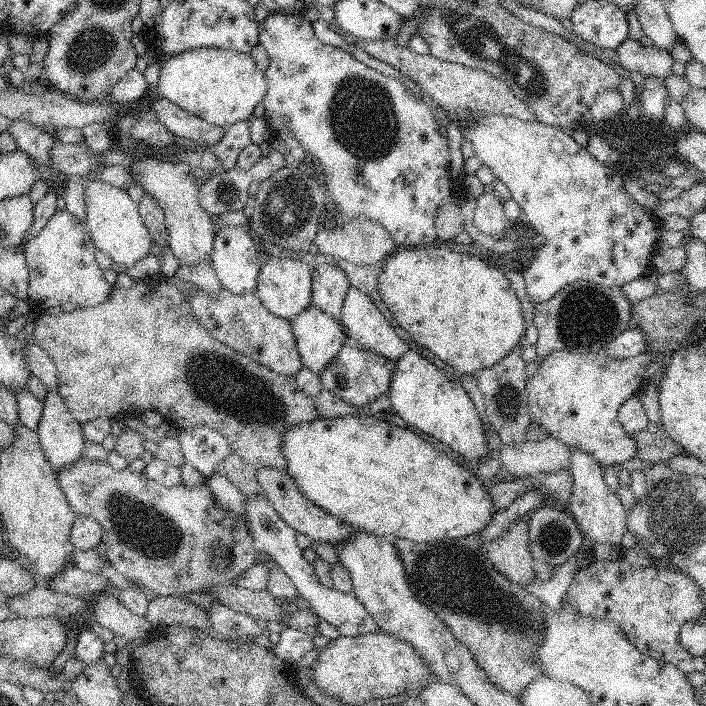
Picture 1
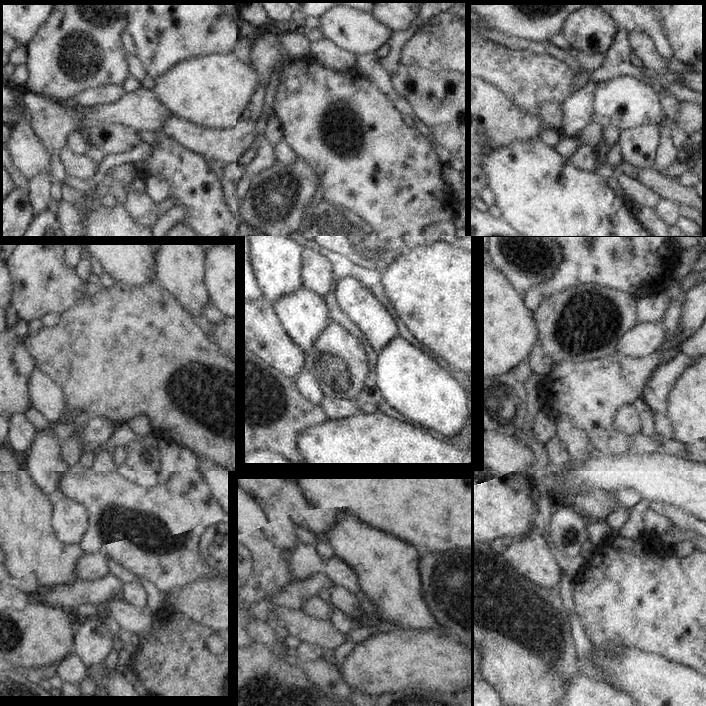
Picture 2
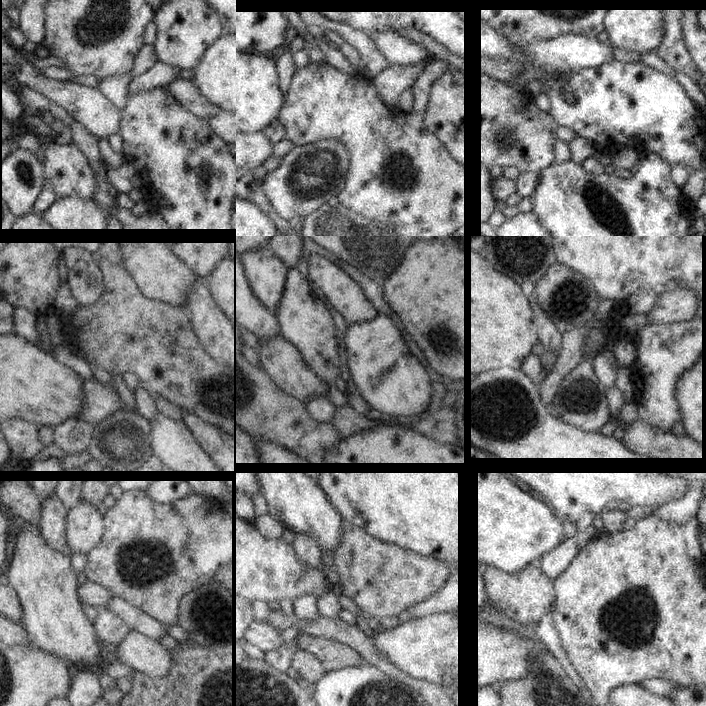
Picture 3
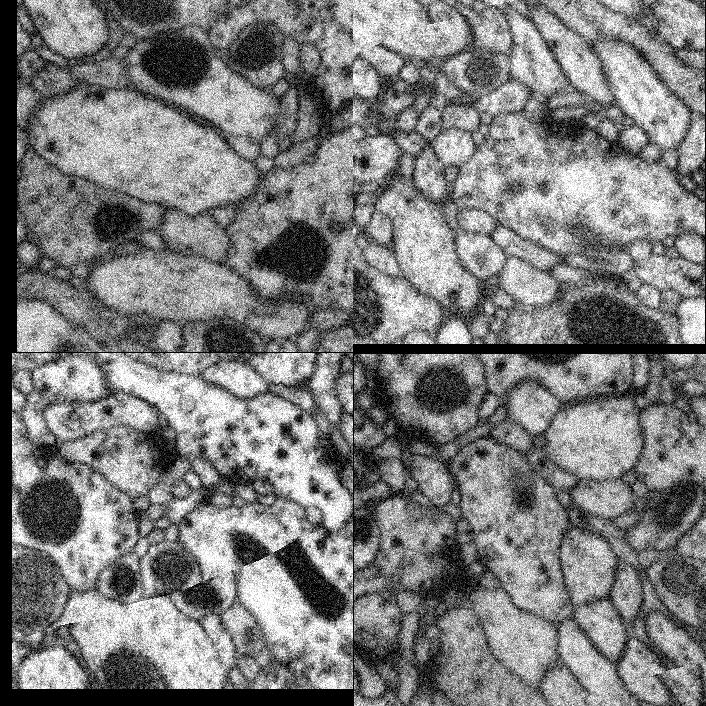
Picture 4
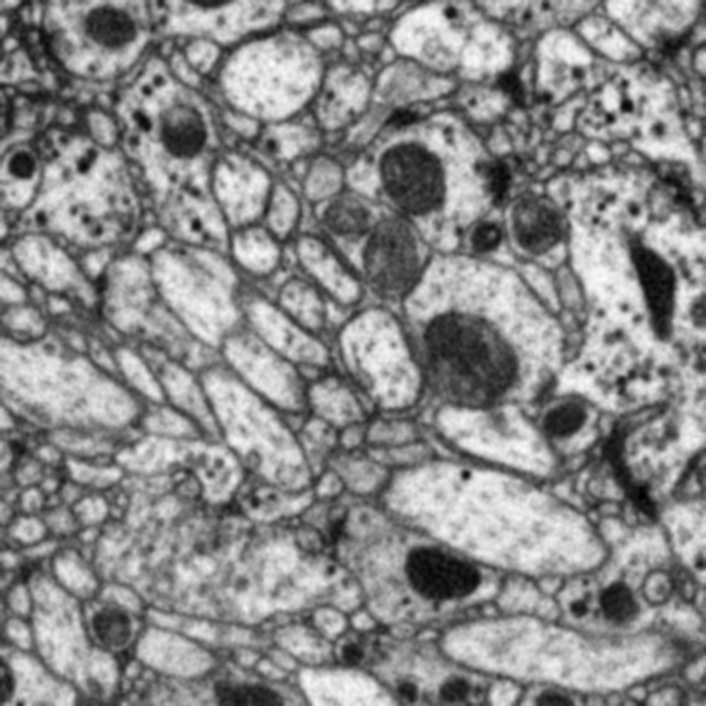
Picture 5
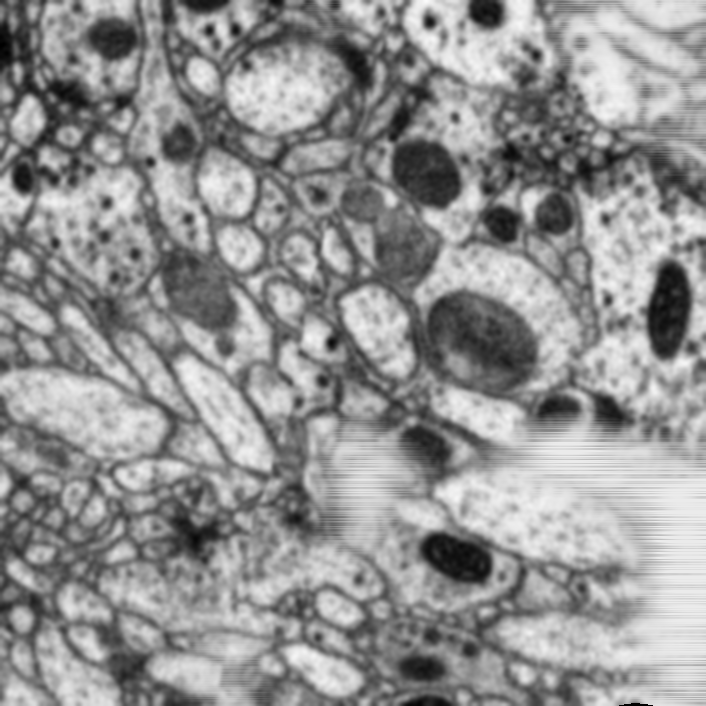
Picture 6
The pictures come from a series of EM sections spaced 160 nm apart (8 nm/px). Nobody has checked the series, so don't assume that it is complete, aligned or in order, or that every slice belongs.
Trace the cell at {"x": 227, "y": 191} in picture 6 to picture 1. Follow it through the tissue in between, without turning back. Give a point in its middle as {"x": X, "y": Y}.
{"x": 284, "y": 286}

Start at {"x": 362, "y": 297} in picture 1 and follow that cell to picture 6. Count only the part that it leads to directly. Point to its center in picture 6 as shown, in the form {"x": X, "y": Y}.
{"x": 298, "y": 252}

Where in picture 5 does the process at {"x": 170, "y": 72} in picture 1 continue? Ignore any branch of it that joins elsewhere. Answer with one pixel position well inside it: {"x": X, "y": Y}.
{"x": 271, "y": 77}

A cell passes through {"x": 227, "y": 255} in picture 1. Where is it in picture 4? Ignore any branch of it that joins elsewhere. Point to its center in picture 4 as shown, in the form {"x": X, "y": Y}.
{"x": 598, "y": 676}

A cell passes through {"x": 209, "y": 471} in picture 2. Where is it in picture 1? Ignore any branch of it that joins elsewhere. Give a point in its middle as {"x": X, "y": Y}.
{"x": 270, "y": 534}

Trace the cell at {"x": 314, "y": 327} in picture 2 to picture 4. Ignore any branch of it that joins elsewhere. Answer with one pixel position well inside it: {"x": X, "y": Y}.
{"x": 600, "y": 621}

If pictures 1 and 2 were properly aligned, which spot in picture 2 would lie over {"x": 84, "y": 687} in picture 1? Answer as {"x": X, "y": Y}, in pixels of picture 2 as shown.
{"x": 87, "y": 674}

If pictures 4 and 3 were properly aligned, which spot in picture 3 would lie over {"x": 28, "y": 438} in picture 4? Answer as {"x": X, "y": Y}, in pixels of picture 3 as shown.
{"x": 378, "y": 108}

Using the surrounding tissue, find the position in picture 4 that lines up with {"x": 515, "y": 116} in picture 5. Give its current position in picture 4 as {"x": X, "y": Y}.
{"x": 158, "y": 457}

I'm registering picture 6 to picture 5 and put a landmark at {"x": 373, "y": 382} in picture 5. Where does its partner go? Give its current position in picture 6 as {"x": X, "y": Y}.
{"x": 378, "y": 367}

